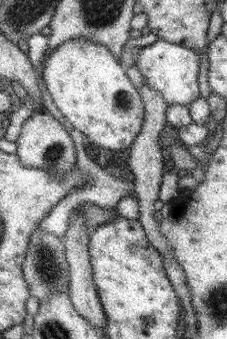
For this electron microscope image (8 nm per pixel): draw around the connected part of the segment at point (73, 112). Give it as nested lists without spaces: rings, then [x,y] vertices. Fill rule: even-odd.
[[[81,37],[66,40],[46,53],[42,78],[55,106],[70,127],[79,130],[87,141],[100,149],[129,149],[146,123],[145,105],[140,92],[125,76],[124,66],[105,45]]]

